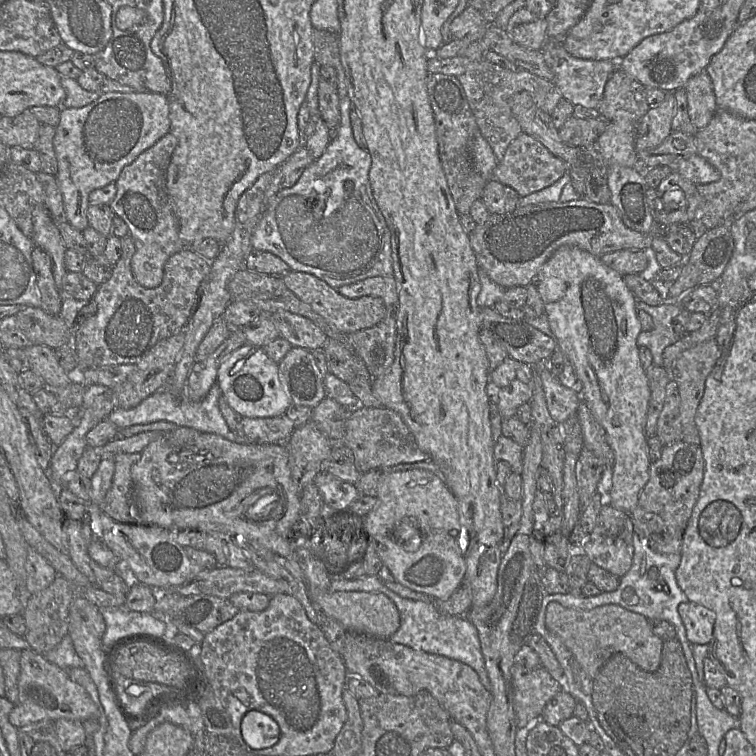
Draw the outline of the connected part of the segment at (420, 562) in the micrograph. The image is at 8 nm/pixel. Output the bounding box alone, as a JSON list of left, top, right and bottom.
[360,469,468,600]

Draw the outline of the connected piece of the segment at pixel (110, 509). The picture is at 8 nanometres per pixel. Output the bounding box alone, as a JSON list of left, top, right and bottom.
[100,453,141,524]

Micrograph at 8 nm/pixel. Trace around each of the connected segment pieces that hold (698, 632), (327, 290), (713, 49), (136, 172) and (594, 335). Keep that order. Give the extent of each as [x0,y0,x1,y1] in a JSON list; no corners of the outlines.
[[678,602,715,645],[282,270,386,334],[618,6,737,93],[109,132,185,289],[534,246,651,513]]

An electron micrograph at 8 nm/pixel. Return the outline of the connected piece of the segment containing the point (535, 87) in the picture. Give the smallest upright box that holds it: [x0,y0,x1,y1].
[458,60,563,162]

